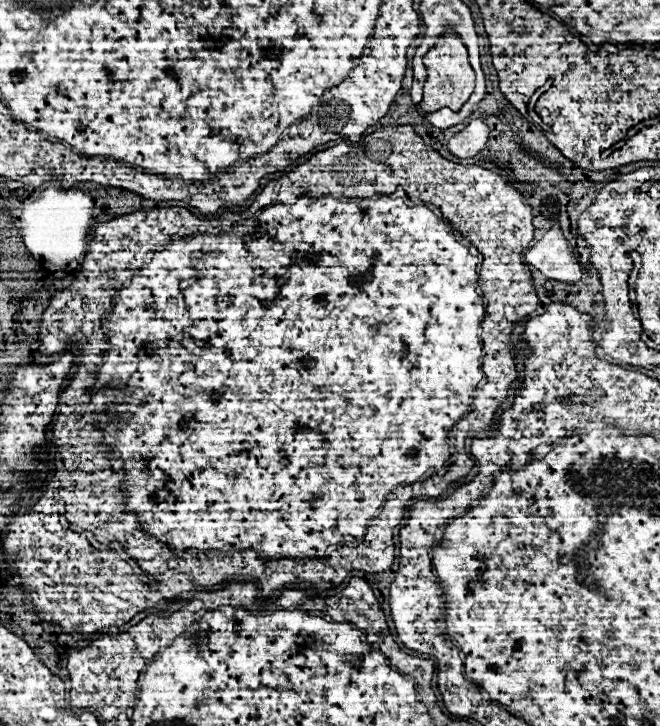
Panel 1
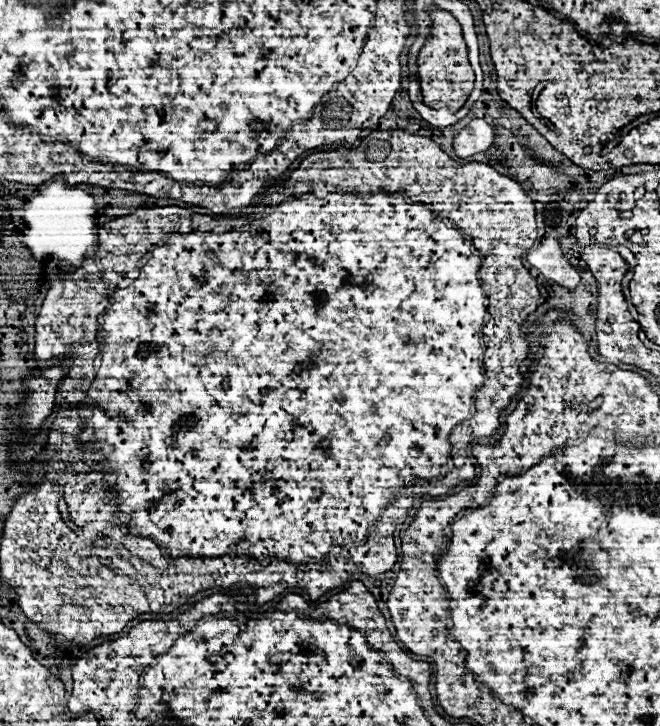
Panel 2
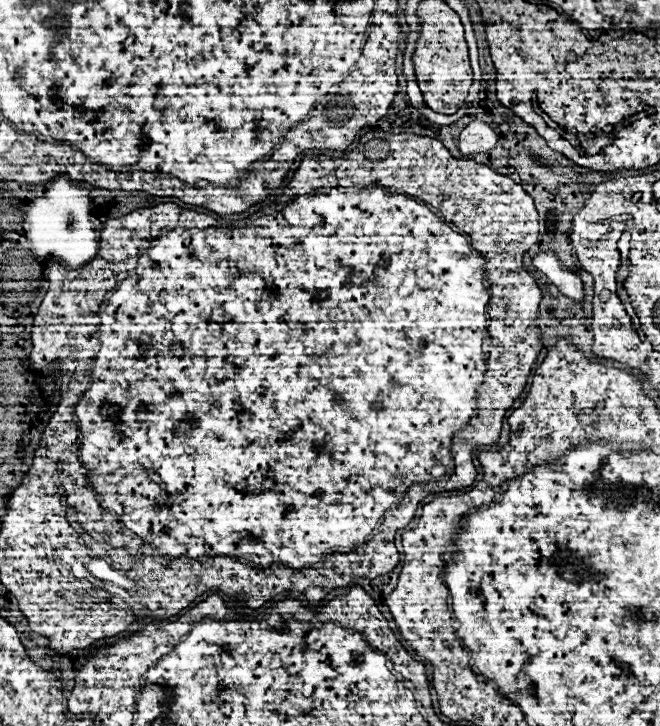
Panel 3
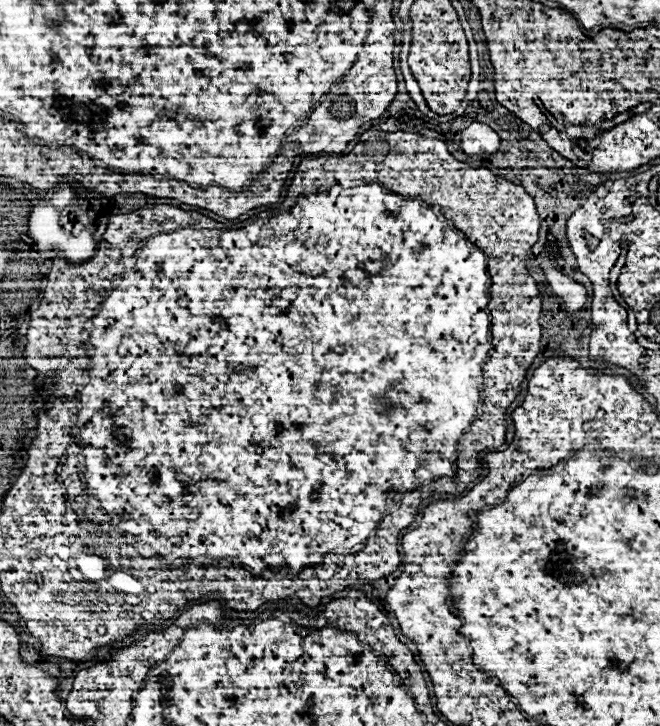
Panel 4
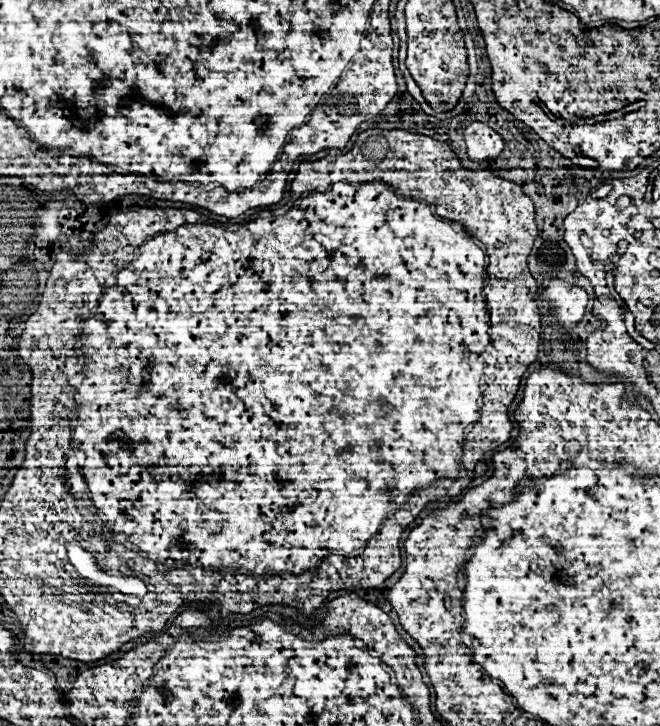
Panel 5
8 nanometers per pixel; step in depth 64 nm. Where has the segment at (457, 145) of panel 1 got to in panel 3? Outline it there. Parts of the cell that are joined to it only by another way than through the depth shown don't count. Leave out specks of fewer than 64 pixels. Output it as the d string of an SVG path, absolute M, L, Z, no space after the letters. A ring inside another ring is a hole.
M474 120L460 132L458 150L464 156L468 156L468 154L484 154L484 152L492 150L496 146L496 142L498 142L498 136L494 134L494 130L486 122Z

